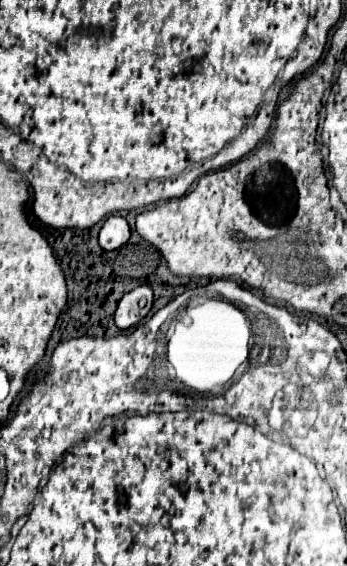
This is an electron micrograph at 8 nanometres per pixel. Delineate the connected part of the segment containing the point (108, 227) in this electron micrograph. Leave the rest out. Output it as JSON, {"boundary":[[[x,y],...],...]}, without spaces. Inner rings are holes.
{"boundary":[[[108,216],[100,230],[100,246],[104,250],[116,250],[130,238],[130,226],[122,216]]]}

